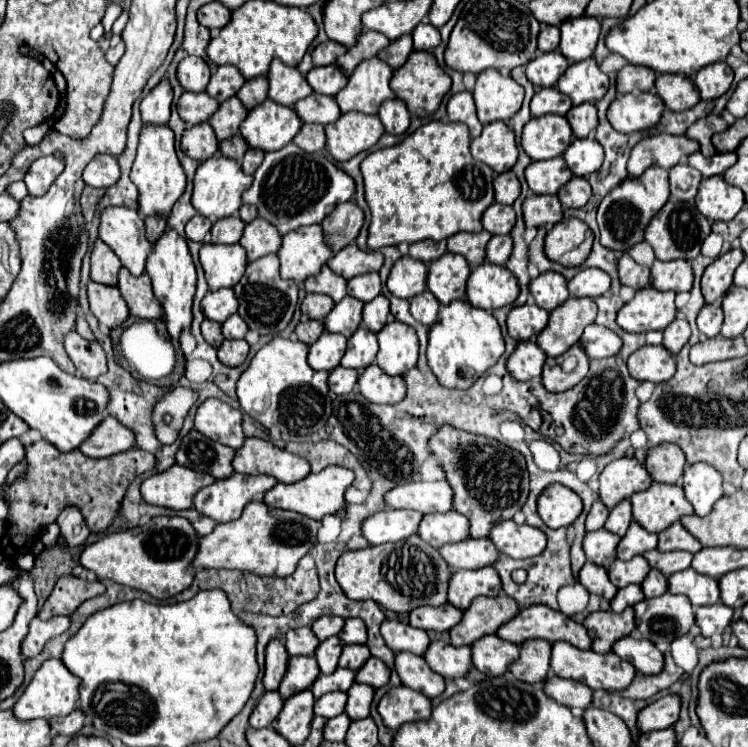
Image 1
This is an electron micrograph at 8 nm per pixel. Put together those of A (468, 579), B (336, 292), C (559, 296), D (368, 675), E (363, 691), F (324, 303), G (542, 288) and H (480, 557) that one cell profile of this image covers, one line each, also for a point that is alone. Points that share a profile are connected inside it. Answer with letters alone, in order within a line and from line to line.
A
B
C G
D
E
F
H

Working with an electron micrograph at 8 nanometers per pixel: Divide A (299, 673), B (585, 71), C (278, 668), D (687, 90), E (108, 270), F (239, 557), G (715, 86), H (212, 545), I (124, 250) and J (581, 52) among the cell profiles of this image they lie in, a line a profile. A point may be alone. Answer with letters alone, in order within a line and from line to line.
A
B
C
D
E
F H
G
I
J

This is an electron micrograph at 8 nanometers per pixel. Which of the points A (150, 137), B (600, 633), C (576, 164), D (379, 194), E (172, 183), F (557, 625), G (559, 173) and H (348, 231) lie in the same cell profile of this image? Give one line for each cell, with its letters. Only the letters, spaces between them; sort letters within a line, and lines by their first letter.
A E
B
C
D
F
G
H

